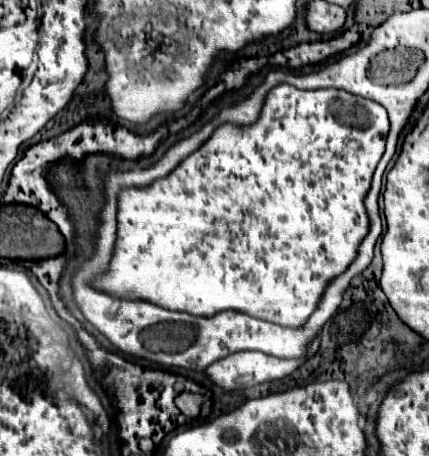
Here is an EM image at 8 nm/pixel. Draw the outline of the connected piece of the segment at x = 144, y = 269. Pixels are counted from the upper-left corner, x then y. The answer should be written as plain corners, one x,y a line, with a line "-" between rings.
279,83
273,87
265,101
259,119
253,125
219,125
213,135
191,155
187,155
167,177
153,181
147,187
123,189
117,201
117,239
109,267
93,277
89,285
97,291
103,291
111,297
125,301
149,301
161,305
169,311
183,311
195,317
211,317
221,311
241,311
257,319
265,319
283,327
301,329
313,311
319,307
319,301
325,293
325,287
337,279
357,257
361,241
369,233
369,217
365,213
365,193
369,193
373,171
385,151
385,137
389,133
389,117
383,105
351,95
341,89
315,89
301,91
293,85

